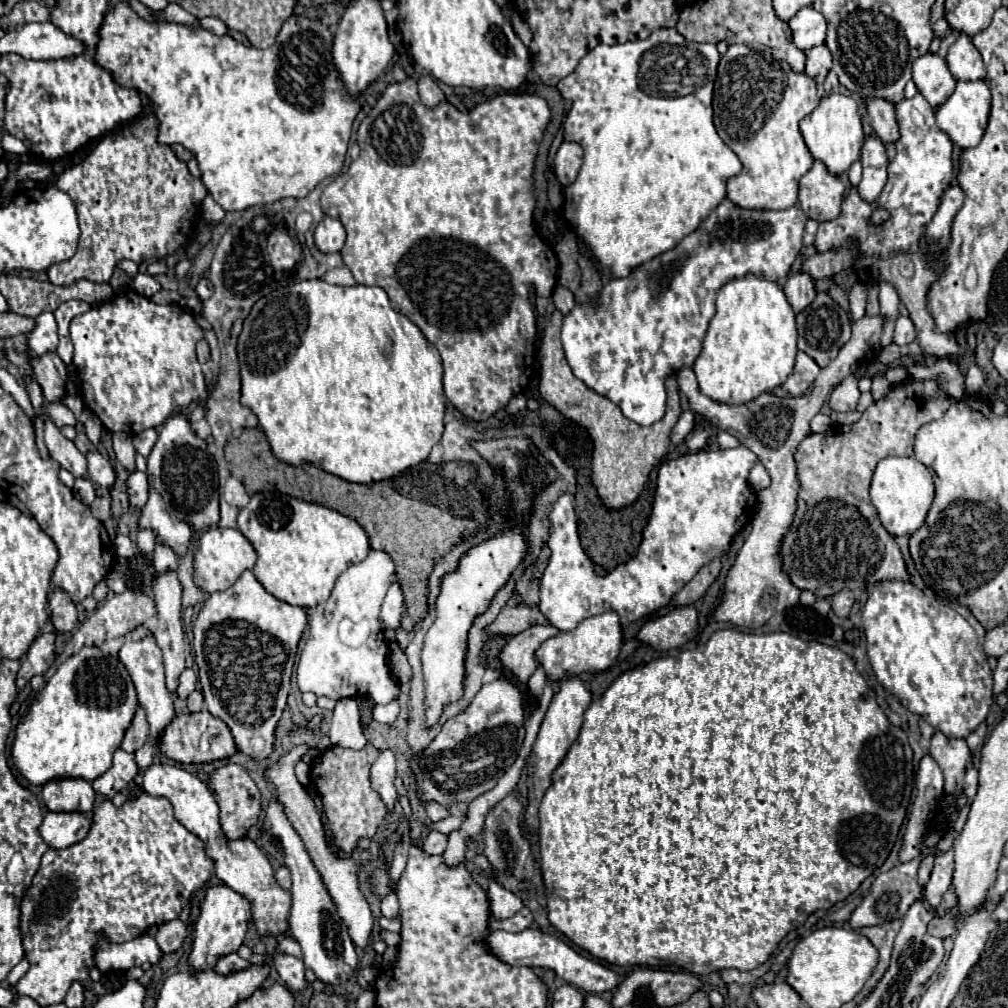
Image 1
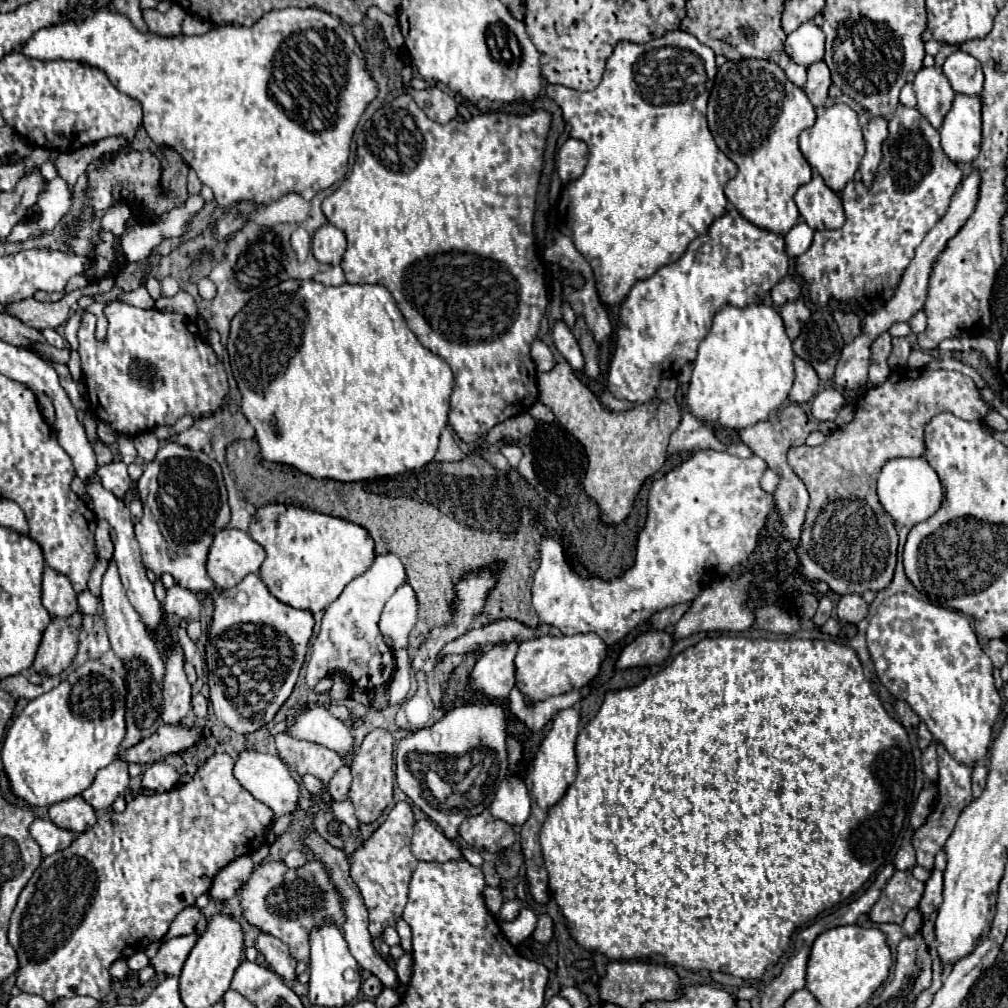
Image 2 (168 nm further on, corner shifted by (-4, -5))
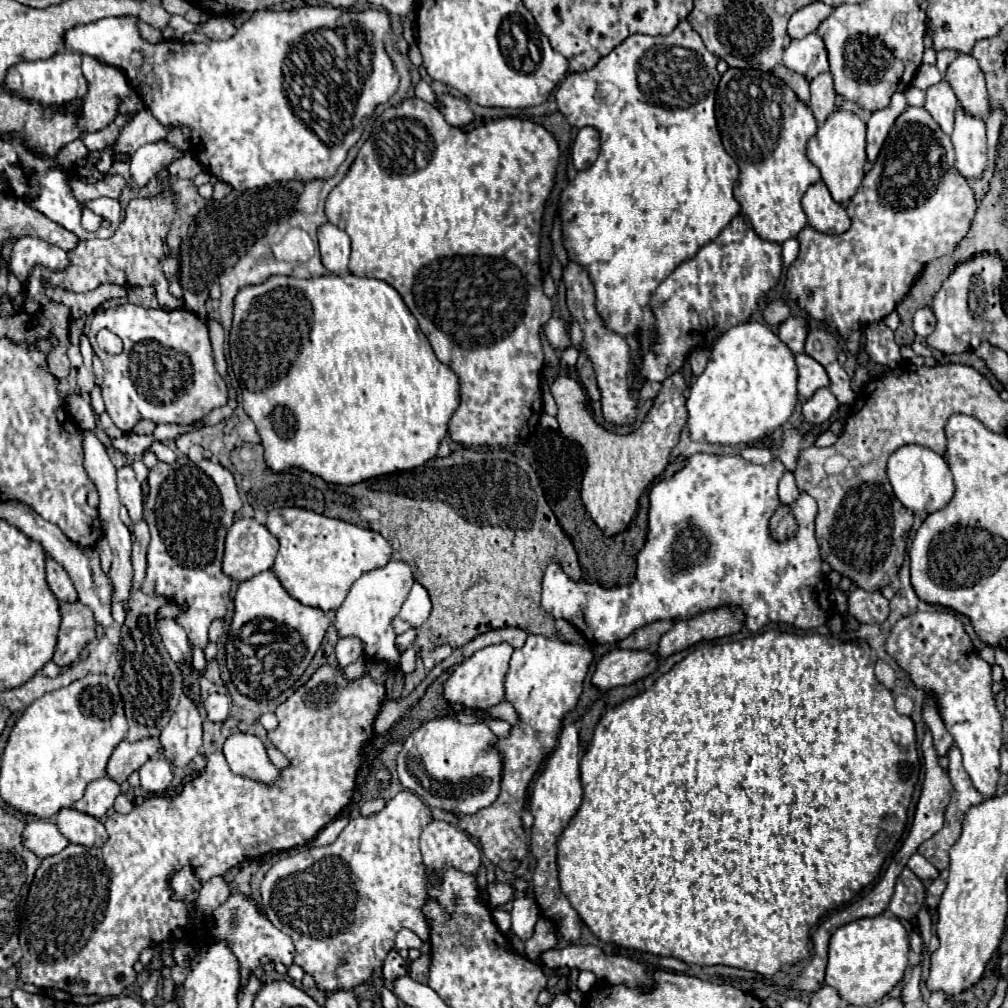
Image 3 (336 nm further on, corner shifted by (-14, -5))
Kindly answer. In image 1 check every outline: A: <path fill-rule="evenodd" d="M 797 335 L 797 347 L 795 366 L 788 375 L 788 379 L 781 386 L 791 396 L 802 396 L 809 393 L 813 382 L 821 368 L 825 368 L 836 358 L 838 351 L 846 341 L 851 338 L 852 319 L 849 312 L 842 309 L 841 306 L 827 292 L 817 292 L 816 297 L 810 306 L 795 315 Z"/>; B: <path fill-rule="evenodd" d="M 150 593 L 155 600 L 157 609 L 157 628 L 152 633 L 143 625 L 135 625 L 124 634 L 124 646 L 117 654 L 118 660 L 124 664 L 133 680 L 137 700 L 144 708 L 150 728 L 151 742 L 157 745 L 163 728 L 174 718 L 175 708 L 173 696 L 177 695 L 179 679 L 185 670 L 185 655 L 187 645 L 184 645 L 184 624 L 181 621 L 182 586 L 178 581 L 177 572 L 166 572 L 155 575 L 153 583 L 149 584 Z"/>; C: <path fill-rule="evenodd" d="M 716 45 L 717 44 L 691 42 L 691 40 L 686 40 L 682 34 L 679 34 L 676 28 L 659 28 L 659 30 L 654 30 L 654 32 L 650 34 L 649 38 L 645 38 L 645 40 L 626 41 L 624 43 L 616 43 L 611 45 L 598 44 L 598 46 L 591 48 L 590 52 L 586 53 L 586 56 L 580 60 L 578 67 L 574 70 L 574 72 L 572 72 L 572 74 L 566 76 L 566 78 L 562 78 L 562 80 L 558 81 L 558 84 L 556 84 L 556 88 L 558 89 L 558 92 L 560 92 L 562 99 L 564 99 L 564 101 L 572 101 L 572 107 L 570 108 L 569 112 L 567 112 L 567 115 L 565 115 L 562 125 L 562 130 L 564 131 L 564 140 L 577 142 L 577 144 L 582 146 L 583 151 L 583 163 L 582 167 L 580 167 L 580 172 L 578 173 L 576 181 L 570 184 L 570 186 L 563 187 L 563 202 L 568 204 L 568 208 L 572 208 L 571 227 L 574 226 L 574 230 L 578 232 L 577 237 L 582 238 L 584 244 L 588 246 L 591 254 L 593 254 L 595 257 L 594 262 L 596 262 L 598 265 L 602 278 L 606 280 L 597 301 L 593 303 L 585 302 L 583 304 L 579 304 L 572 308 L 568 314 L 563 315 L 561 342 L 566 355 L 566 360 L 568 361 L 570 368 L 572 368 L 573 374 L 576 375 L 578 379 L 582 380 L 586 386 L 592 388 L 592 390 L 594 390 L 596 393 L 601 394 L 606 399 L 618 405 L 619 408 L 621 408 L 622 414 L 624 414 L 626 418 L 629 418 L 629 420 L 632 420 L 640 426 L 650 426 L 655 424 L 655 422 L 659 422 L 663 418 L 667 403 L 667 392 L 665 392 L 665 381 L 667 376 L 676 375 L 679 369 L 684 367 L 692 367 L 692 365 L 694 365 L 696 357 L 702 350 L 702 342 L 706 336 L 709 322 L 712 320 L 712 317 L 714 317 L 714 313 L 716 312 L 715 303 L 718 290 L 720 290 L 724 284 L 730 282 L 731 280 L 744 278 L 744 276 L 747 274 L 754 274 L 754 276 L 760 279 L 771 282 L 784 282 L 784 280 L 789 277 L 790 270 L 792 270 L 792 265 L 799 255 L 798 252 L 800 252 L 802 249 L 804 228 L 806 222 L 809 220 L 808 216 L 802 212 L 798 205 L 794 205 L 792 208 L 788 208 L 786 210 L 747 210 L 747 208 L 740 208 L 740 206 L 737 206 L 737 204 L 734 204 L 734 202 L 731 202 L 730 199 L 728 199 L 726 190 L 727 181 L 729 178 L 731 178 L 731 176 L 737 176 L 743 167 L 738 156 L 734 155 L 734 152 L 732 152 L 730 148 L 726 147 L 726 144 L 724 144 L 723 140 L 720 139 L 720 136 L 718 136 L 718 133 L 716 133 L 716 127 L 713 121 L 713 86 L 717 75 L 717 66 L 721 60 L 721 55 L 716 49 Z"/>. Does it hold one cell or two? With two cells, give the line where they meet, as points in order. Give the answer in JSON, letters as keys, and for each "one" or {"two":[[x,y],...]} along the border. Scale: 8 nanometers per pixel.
{"A":{"two":[[798,351],[803,351],[820,368]]},"B":{"two":[[153,633],[154,641],[162,652],[165,688],[173,695]]},"C":{"two":[[726,196],[697,227],[673,247],[638,265],[625,277],[609,278],[606,280]]}}

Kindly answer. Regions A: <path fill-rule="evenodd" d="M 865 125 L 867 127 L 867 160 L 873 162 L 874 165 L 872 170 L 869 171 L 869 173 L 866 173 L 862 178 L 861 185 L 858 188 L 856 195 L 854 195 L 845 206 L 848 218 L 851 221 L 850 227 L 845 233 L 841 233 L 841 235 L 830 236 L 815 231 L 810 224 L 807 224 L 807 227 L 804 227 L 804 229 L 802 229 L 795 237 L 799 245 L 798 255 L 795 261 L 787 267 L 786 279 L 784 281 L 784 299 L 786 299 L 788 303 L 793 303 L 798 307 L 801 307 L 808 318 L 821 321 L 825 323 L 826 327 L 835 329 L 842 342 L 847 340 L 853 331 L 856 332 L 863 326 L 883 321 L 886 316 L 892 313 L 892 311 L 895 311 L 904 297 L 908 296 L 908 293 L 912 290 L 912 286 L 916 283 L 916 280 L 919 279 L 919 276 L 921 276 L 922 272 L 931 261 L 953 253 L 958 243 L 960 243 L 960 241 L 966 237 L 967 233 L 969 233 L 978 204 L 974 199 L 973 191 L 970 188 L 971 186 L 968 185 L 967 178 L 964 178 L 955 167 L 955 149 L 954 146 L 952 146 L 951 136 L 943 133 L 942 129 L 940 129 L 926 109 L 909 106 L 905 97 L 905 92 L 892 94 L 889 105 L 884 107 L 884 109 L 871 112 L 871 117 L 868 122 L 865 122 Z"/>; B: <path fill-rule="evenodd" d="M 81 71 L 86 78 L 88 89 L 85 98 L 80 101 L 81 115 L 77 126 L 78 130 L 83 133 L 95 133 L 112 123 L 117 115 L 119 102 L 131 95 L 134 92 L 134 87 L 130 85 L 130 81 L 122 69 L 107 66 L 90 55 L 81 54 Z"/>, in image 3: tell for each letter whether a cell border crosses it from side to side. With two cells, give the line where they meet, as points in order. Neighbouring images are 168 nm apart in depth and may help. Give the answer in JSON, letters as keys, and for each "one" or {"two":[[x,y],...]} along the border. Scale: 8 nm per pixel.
{"A":{"two":[[909,106],[893,122],[873,161]]},"B":"one"}

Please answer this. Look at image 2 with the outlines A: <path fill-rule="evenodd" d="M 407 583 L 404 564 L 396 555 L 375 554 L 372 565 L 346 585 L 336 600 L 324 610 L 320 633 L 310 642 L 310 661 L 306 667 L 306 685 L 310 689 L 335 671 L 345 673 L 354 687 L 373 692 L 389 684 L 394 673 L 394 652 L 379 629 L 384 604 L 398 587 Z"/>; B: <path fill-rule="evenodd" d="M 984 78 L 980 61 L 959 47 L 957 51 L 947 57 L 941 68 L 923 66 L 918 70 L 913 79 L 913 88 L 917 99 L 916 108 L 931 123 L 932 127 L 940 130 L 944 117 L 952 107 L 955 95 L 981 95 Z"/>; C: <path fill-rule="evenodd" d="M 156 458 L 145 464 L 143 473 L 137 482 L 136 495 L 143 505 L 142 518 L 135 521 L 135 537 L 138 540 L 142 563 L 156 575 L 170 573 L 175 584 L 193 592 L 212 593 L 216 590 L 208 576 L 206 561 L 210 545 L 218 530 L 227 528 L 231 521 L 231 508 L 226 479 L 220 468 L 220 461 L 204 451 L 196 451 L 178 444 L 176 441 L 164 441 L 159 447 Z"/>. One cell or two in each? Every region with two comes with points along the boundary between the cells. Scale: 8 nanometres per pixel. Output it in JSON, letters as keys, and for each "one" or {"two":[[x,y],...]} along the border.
{"A":"one","B":{"two":[[941,68],[948,81],[956,94]]},"C":"one"}

